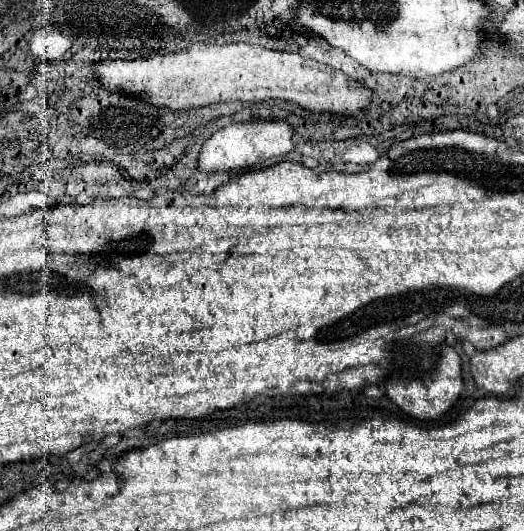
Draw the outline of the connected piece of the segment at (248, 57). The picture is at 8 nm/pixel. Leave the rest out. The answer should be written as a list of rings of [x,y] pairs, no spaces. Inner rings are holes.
[[[197,41],[187,49],[157,55],[151,59],[115,59],[95,63],[95,81],[107,91],[123,91],[133,97],[147,95],[155,107],[171,111],[187,111],[223,101],[265,101],[285,99],[307,111],[357,115],[371,103],[373,91],[359,81],[349,79],[337,69],[329,69],[313,59],[295,53],[271,51],[259,45],[227,43],[215,45]]]

